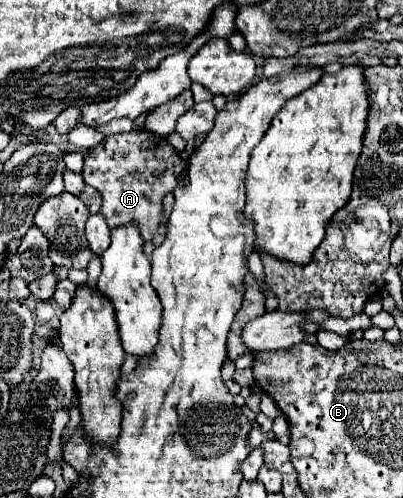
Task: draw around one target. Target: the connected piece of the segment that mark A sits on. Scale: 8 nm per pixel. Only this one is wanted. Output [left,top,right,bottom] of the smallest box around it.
[84,130,186,240]

